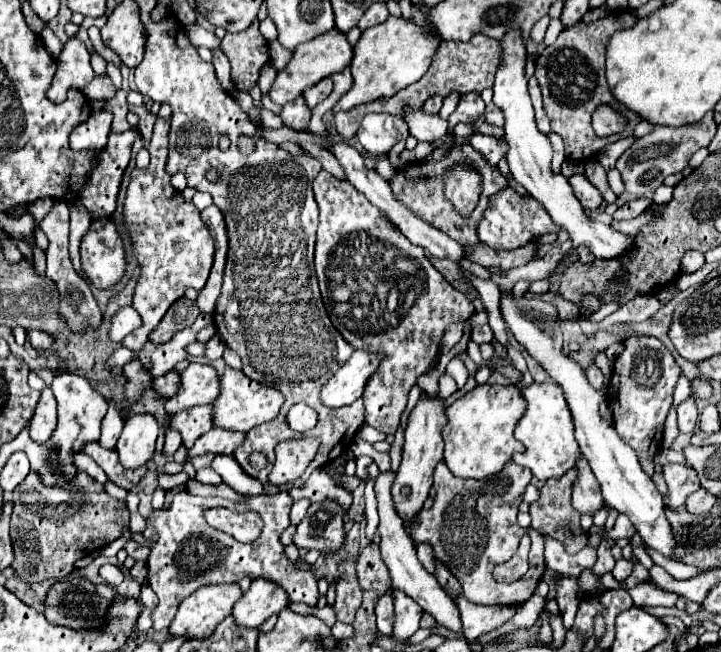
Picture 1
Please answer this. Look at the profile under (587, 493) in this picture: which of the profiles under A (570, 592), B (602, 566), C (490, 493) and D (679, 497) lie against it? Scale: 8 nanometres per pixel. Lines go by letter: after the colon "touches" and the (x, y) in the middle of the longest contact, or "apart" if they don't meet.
A: apart
B: apart
C: apart
D: apart

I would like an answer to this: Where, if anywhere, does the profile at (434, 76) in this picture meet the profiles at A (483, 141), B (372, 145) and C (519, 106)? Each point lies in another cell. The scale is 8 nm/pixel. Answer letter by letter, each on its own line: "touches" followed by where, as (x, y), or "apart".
A: apart
B: touches (377, 112)
C: touches (498, 63)

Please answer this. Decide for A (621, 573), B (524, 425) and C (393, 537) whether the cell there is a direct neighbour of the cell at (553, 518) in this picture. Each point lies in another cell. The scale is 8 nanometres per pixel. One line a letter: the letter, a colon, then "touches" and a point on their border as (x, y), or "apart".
A: apart
B: touches (560, 475)
C: apart

